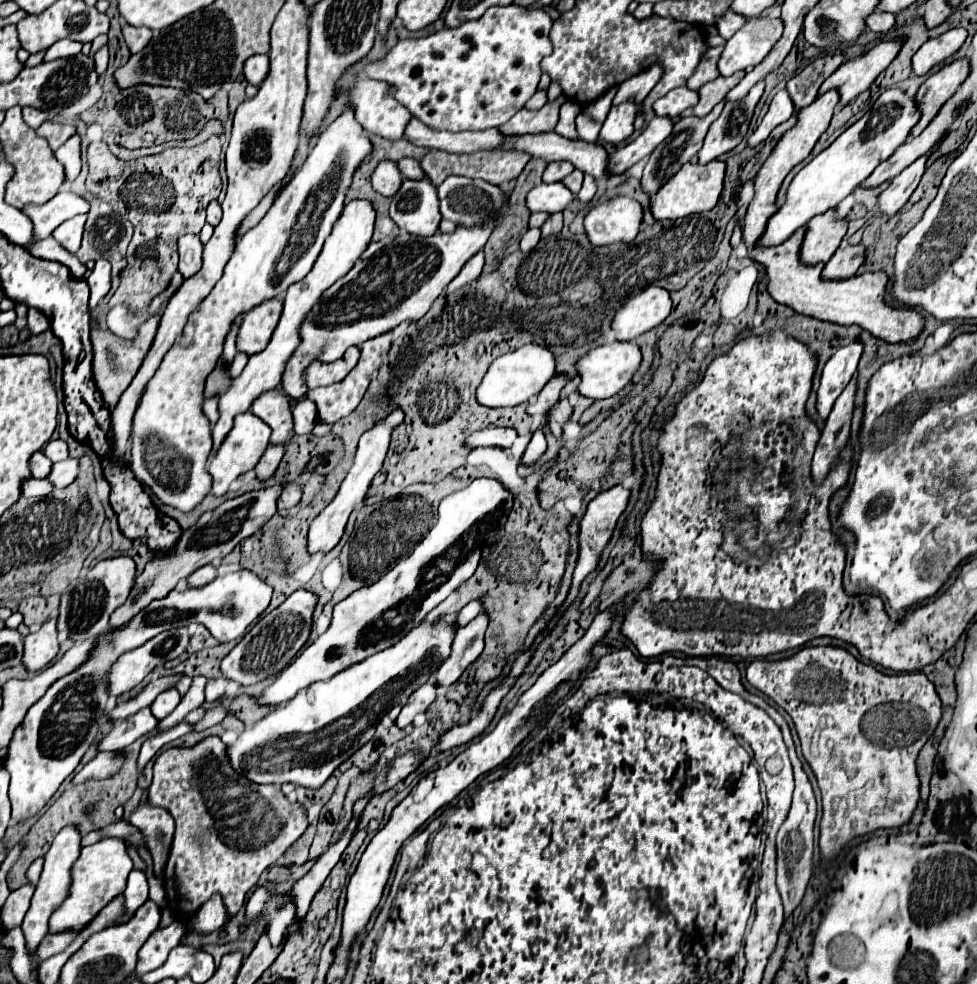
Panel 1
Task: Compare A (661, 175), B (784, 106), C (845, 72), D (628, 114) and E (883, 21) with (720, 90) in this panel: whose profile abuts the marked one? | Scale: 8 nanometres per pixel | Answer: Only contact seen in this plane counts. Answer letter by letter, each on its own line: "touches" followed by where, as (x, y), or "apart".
A: touches (705, 114)
B: apart
C: apart
D: apart
E: apart

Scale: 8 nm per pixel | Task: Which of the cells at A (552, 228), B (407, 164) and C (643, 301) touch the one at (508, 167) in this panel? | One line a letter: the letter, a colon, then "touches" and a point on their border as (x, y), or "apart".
A: apart
B: touches (422, 168)
C: apart

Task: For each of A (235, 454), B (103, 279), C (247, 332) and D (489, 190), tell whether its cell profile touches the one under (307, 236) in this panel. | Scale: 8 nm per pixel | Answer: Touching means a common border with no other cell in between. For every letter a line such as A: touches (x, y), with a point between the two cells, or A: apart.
A: touches (210, 473)
B: apart
C: touches (261, 302)
D: apart

